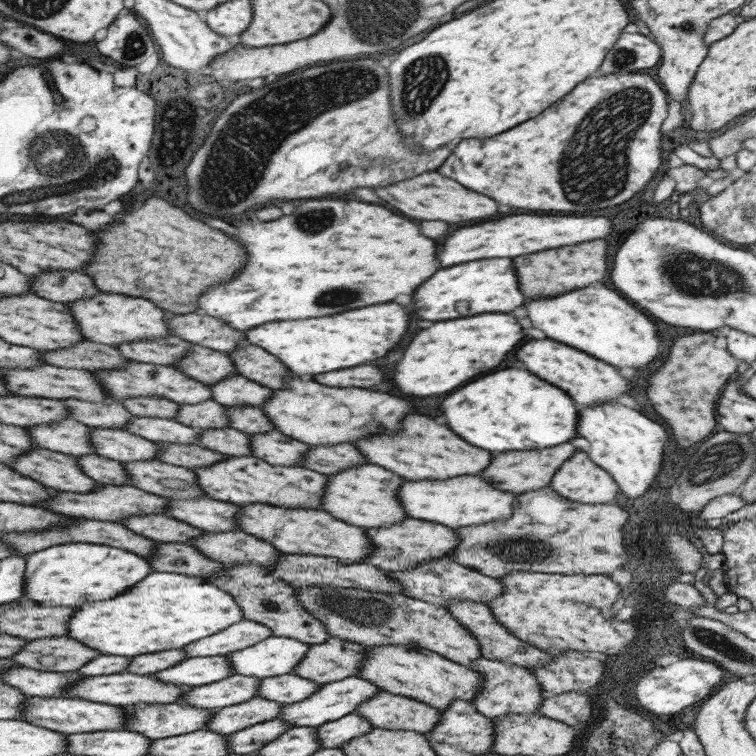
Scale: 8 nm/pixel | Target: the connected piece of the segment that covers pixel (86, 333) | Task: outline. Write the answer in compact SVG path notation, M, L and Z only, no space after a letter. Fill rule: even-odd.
M100 291L99 294L89 298L66 302L65 306L73 313L73 318L85 341L115 347L117 344L153 340L170 334L170 328L166 323L167 312L144 298Z

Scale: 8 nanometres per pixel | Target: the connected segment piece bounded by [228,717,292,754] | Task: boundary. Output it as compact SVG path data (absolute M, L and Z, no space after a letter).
M275 717L238 730L236 733L228 734L230 752L233 754L253 753L275 740L286 730L289 730L291 726L291 723Z

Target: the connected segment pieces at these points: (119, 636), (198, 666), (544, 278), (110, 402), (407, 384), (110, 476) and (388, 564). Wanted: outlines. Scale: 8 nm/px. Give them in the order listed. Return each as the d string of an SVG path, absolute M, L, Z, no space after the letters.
M151 571L143 582L139 581L133 590L119 594L113 600L105 602L89 602L83 604L75 616L69 620L69 638L103 652L103 655L126 656L133 658L140 654L153 654L161 650L181 649L189 642L211 636L243 620L234 598L221 590L218 586L206 583L202 577L192 577L184 574L170 573L165 571Z
M189 657L171 668L154 672L150 677L172 685L193 687L227 678L232 672L234 670L227 657Z
M597 240L597 242L583 242L581 246L563 246L561 250L543 250L541 254L527 254L521 258L513 258L519 290L521 294L525 294L525 298L537 300L601 282L607 274L605 254L607 244L603 240Z
M106 397L102 402L85 402L76 398L63 398L60 401L69 409L70 419L92 428L123 429L133 416L117 399Z
M477 314L473 318L435 322L411 338L401 360L397 360L393 368L391 380L399 392L409 396L443 394L479 374L495 370L521 340L521 326L509 314Z
M95 453L73 457L76 458L80 469L97 485L127 486L130 484L122 462L109 460Z
M408 516L401 522L389 526L363 529L366 530L366 535L372 542L374 549L368 556L362 558L362 562L382 571L409 570L420 562L427 562L432 558L447 557L454 550L454 546L457 546L460 542L460 538L457 533L454 533L454 529Z

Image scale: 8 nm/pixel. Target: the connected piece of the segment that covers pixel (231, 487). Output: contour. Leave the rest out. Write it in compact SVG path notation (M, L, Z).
M228 456L211 466L189 468L196 476L197 488L203 497L243 506L261 503L281 508L321 509L321 497L325 491L327 477L317 471L301 466L275 466L260 458L249 456Z

